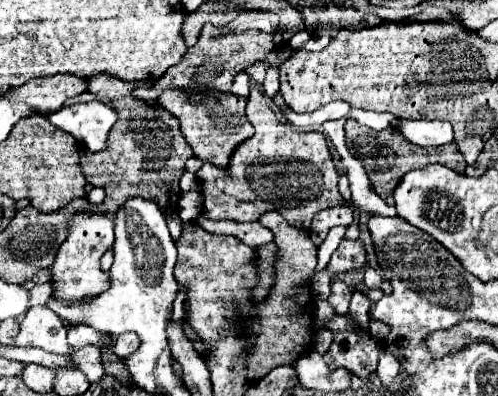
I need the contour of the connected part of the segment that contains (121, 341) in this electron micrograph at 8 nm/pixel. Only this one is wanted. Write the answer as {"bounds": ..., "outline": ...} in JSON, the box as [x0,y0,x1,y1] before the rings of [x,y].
{"bounds":[115,333,139,359],"outline":[[[123,333],[117,337],[115,341],[115,353],[123,359],[123,357],[129,357],[131,353],[135,353],[139,349],[139,337],[137,335],[131,335],[131,333]]]}

